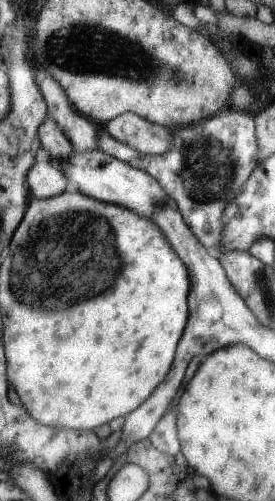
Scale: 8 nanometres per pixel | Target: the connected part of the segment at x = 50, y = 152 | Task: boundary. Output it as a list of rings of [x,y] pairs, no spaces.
[[[47,117],[40,126],[38,136],[43,143],[43,154],[48,155],[55,165],[59,164],[55,159],[66,159],[74,151],[70,139],[51,117]]]

